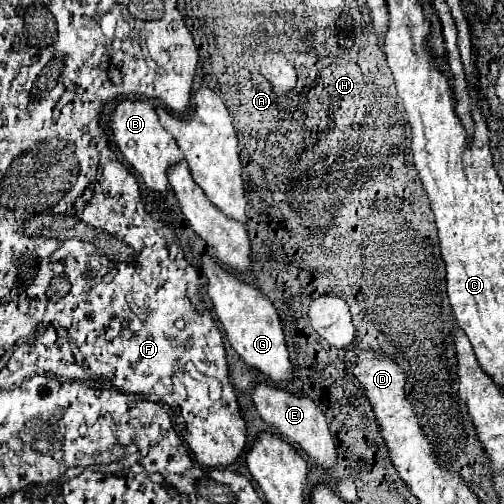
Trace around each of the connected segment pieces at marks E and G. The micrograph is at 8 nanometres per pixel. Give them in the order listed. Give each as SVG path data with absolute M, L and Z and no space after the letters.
M256 383L252 389L252 401L254 401L258 415L270 427L274 427L282 437L298 443L314 461L318 461L324 467L330 467L336 463L334 439L328 431L324 413L312 399L308 399L306 395L300 395L300 393L290 393L286 389L280 389L280 387L274 387L268 383Z
M208 255L202 257L202 271L208 277L208 295L214 303L214 311L226 331L226 337L234 351L254 369L270 377L272 381L288 381L292 379L292 365L288 359L288 349L284 343L284 333L280 327L280 319L272 301L262 295L250 283L236 279L232 273L214 263Z

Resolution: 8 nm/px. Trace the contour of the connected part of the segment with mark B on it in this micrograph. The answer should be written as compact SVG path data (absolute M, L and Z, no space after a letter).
M122 101L112 111L108 125L112 129L114 143L122 151L124 159L144 179L146 187L152 191L166 191L168 189L166 171L170 165L174 165L182 159L182 153L180 153L174 137L160 125L152 103L148 103L148 101Z

